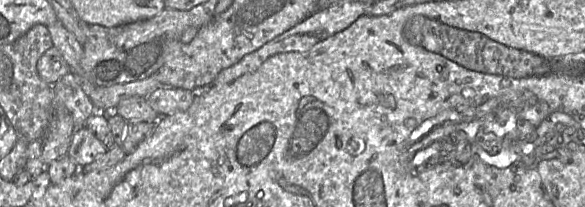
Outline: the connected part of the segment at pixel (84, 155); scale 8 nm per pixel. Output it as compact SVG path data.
M81 127L72 135L67 156L83 168L106 151L107 147L89 129Z

